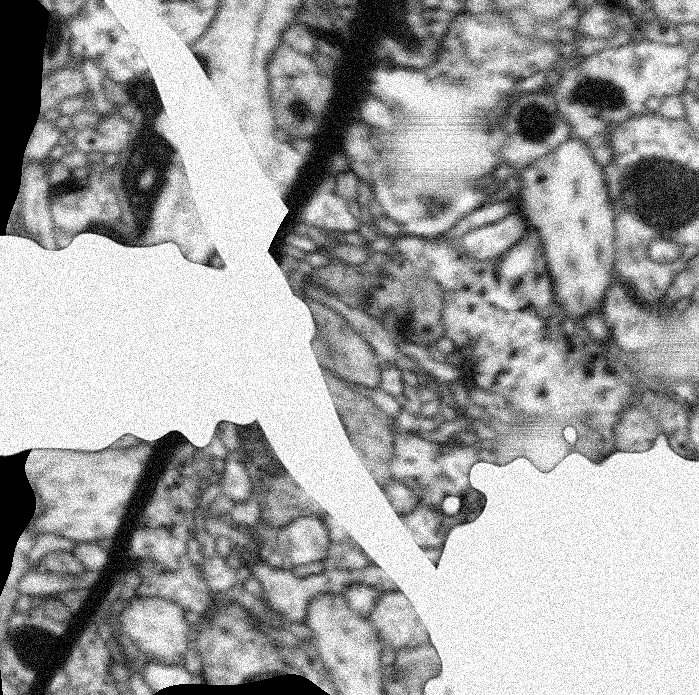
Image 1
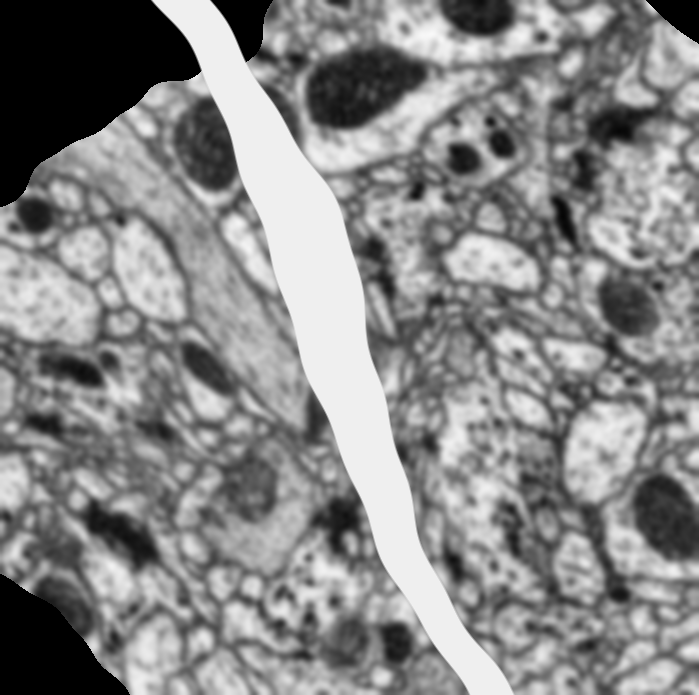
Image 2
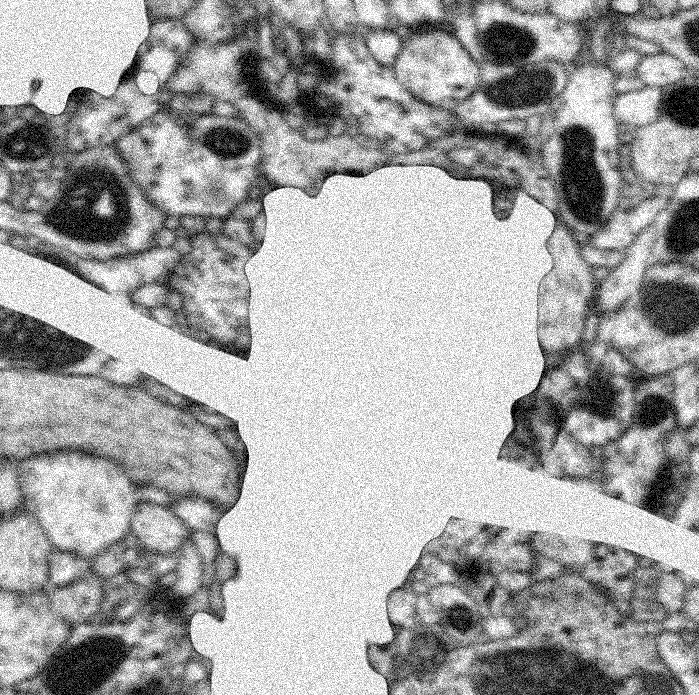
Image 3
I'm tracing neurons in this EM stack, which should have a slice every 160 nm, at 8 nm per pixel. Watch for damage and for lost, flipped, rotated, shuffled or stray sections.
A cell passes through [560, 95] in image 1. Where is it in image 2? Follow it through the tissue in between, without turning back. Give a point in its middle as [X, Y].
[688, 417]

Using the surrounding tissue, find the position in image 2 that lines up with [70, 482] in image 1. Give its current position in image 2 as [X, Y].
[15, 268]

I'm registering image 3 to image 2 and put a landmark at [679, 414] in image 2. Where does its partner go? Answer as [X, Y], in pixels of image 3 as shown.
[589, 237]

